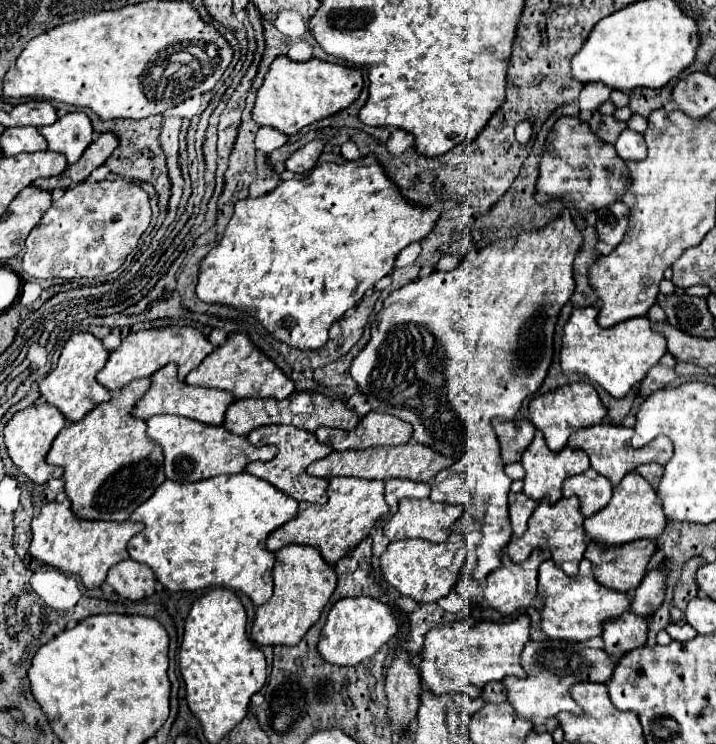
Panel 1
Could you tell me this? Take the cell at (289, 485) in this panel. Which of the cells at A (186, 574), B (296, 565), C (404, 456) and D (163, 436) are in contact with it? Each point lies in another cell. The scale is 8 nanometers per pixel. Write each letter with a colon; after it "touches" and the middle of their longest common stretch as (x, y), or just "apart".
A: touches (272, 485)
B: apart
C: touches (314, 461)
D: touches (259, 446)

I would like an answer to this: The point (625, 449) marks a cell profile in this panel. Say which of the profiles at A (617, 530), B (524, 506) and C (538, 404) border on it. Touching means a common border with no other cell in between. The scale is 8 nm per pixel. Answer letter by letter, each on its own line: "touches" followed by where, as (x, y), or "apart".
A: touches (623, 477)
B: apart
C: touches (582, 427)

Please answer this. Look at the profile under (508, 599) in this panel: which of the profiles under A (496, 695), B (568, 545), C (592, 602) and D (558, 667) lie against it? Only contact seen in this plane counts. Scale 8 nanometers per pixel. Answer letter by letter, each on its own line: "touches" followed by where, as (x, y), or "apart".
A: apart
B: touches (529, 554)
C: touches (537, 582)
D: apart

